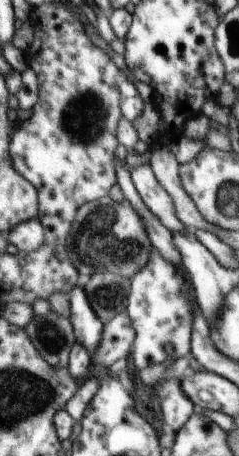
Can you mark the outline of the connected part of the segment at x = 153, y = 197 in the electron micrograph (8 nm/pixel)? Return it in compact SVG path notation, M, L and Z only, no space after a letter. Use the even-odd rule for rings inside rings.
M148 162L130 168L131 180L147 208L169 229L170 233L189 234L174 215L170 196L156 181Z

